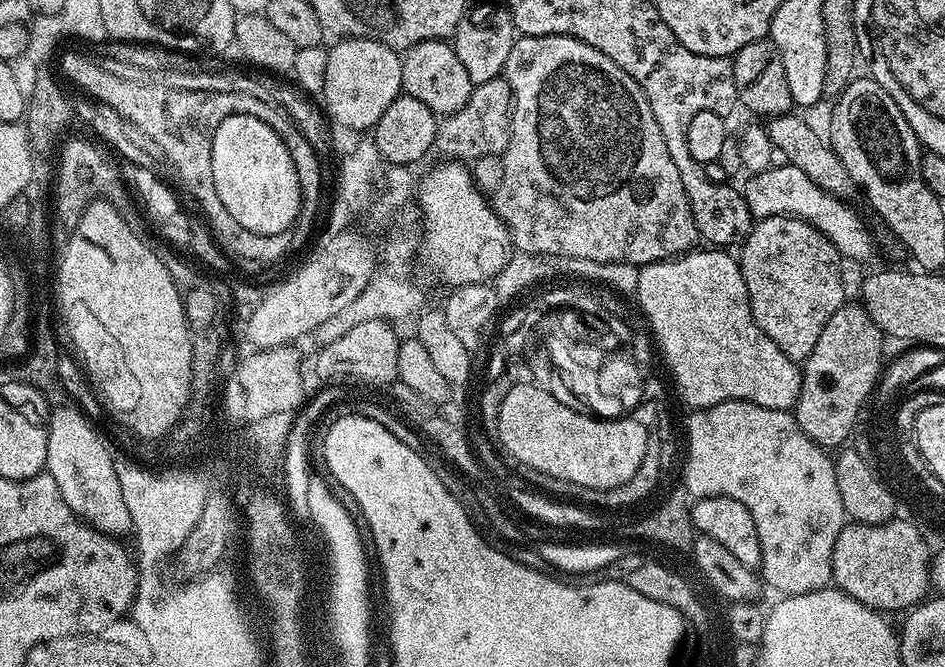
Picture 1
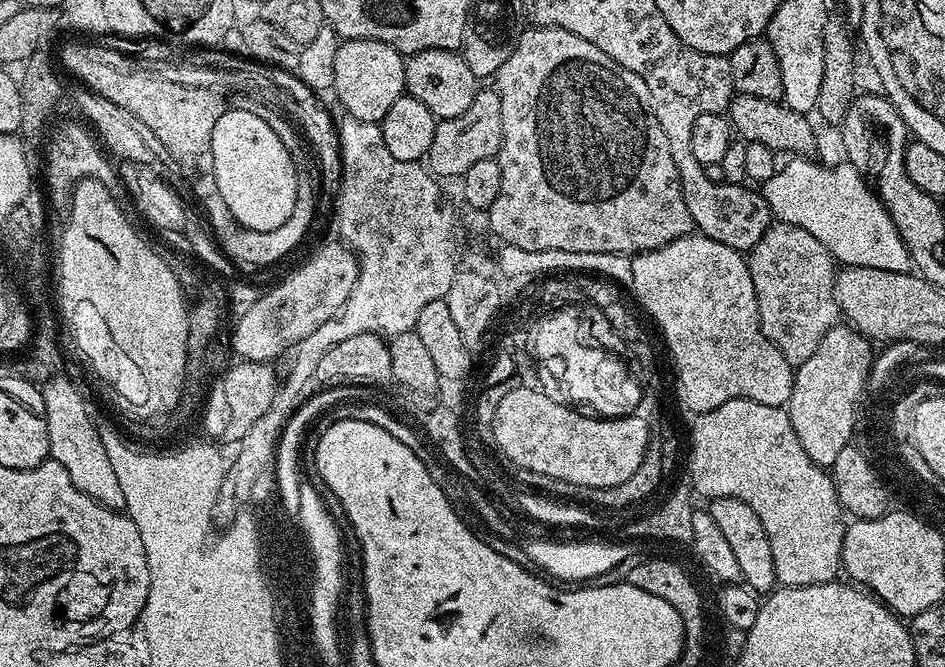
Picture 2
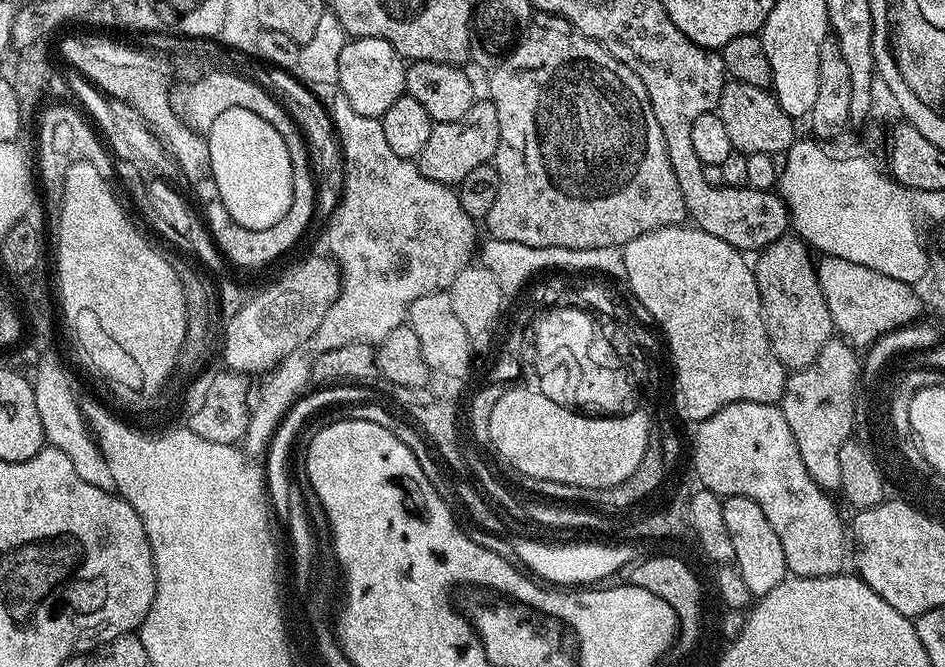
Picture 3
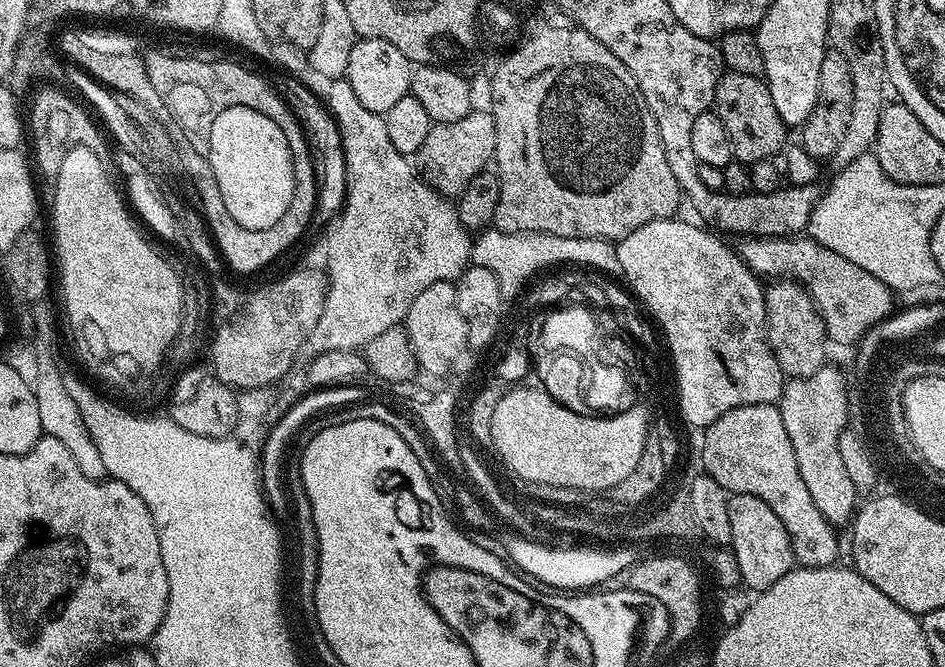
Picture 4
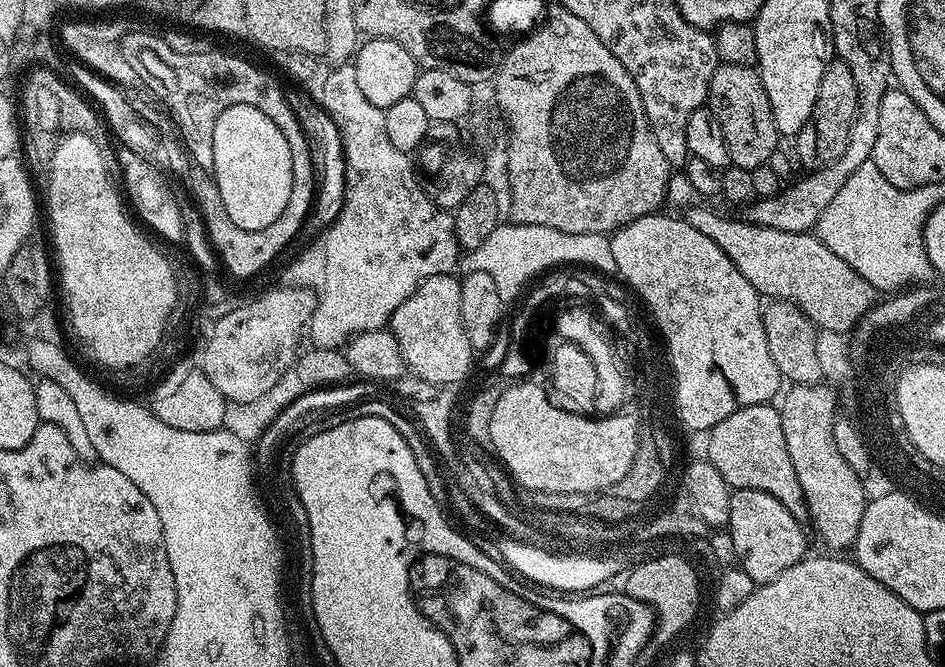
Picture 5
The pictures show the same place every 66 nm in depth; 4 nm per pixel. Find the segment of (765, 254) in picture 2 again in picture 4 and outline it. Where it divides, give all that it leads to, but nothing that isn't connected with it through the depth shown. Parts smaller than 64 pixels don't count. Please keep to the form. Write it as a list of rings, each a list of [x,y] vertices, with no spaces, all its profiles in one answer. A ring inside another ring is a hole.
[[[773,279],[764,289],[764,309],[766,310],[770,350],[778,362],[778,366],[784,371],[785,377],[794,380],[806,378],[817,372],[819,368],[825,367],[824,323],[810,294],[797,280]]]

